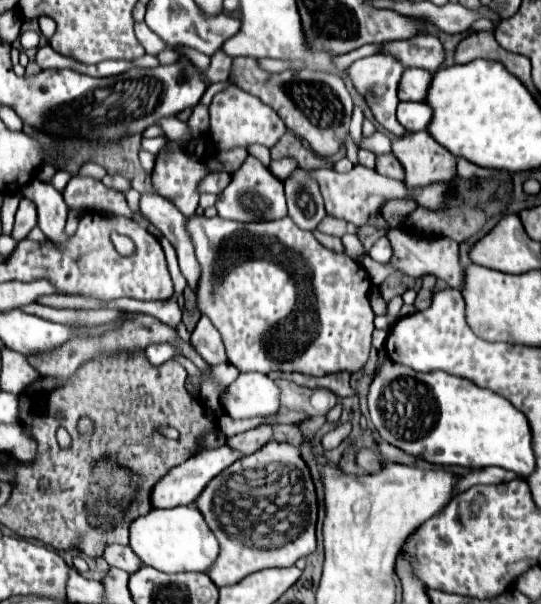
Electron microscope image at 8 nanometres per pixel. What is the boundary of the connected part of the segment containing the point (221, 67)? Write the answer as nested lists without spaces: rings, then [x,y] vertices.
[[[218,50],[218,54],[214,54],[210,58],[210,66],[208,70],[198,70],[198,74],[202,76],[202,80],[206,80],[208,84],[216,84],[216,82],[226,82],[230,76],[230,62],[232,58],[222,54],[222,50]]]

